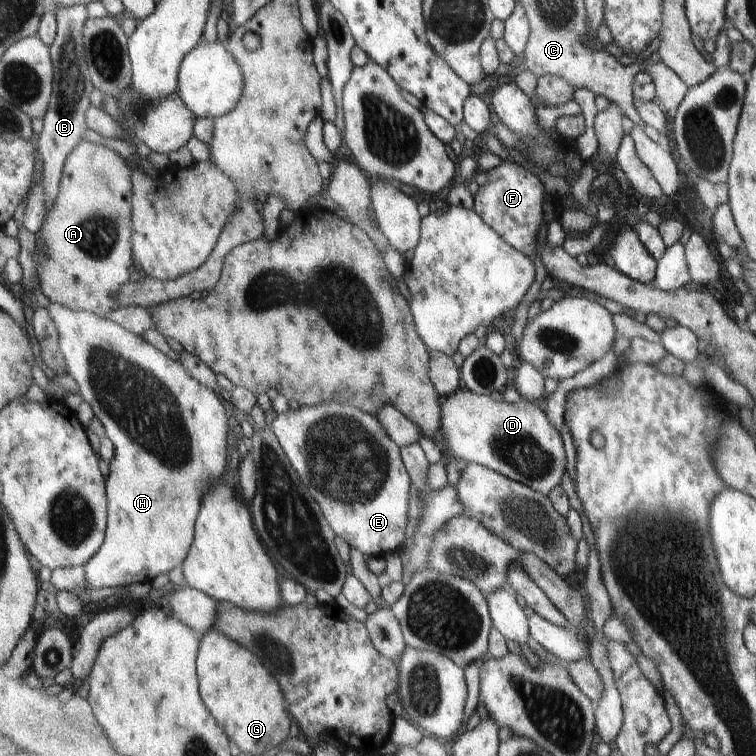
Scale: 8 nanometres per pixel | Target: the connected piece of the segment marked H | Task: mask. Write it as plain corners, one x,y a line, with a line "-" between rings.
51,301
49,314
53,317
53,322
57,325
58,333
60,334
59,344
62,350
68,374
78,383
80,387
79,394
83,400
87,401
93,407
96,417
101,420
106,428
108,437
115,444
115,458
113,462
109,463
109,478
106,479
106,489
108,492
109,506
108,506
108,529
106,532
106,541
103,543
101,550
87,564
84,564
86,582
92,588
109,588
111,586
131,586
137,582
153,583
157,576
167,575
175,568
183,568
185,559
190,553
190,548
194,546
196,541
196,522
198,521
198,514
202,509
203,497
206,492
218,481
219,477
223,477
229,469
228,465
230,456
227,455
229,450
229,418
225,412
223,402
217,398
217,394
209,387
202,385
195,378
185,370
185,367
180,362
175,362
160,350
157,350
145,336
135,334
127,330
115,321
109,319
102,319
96,314
89,311
74,311
65,305

